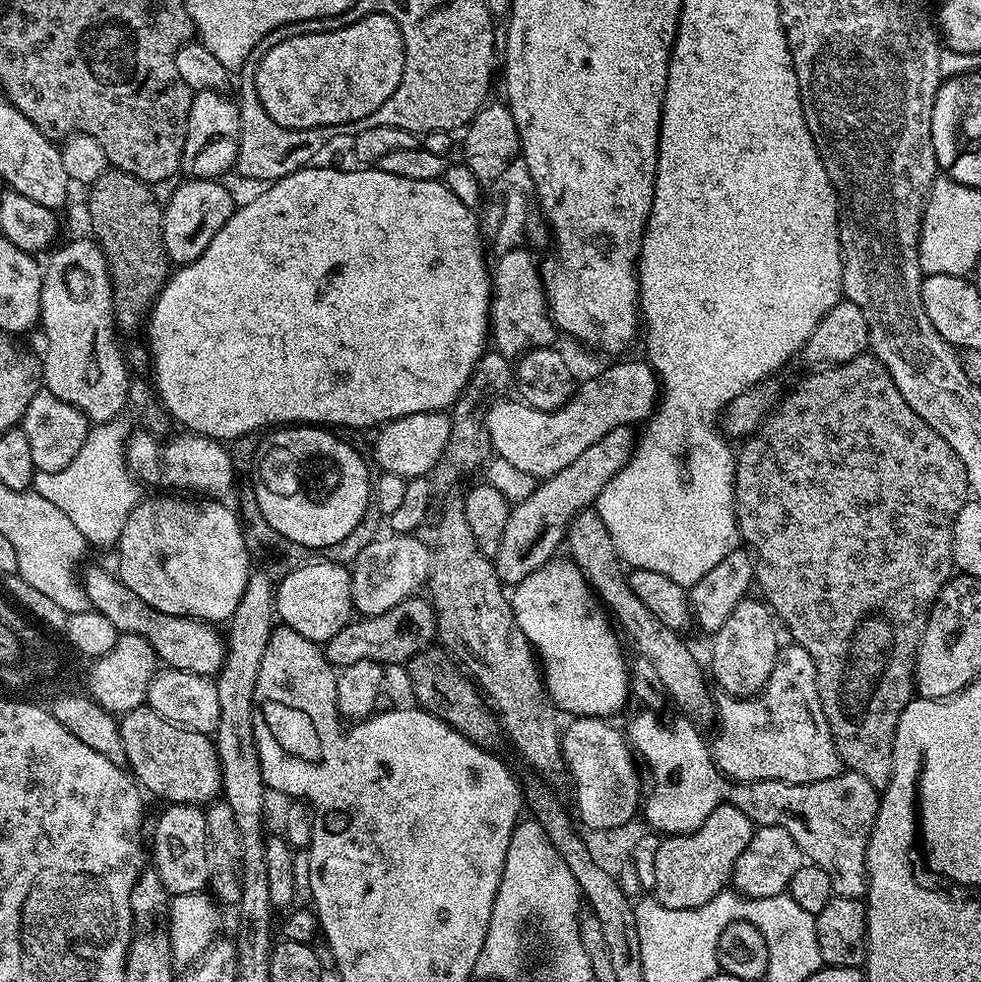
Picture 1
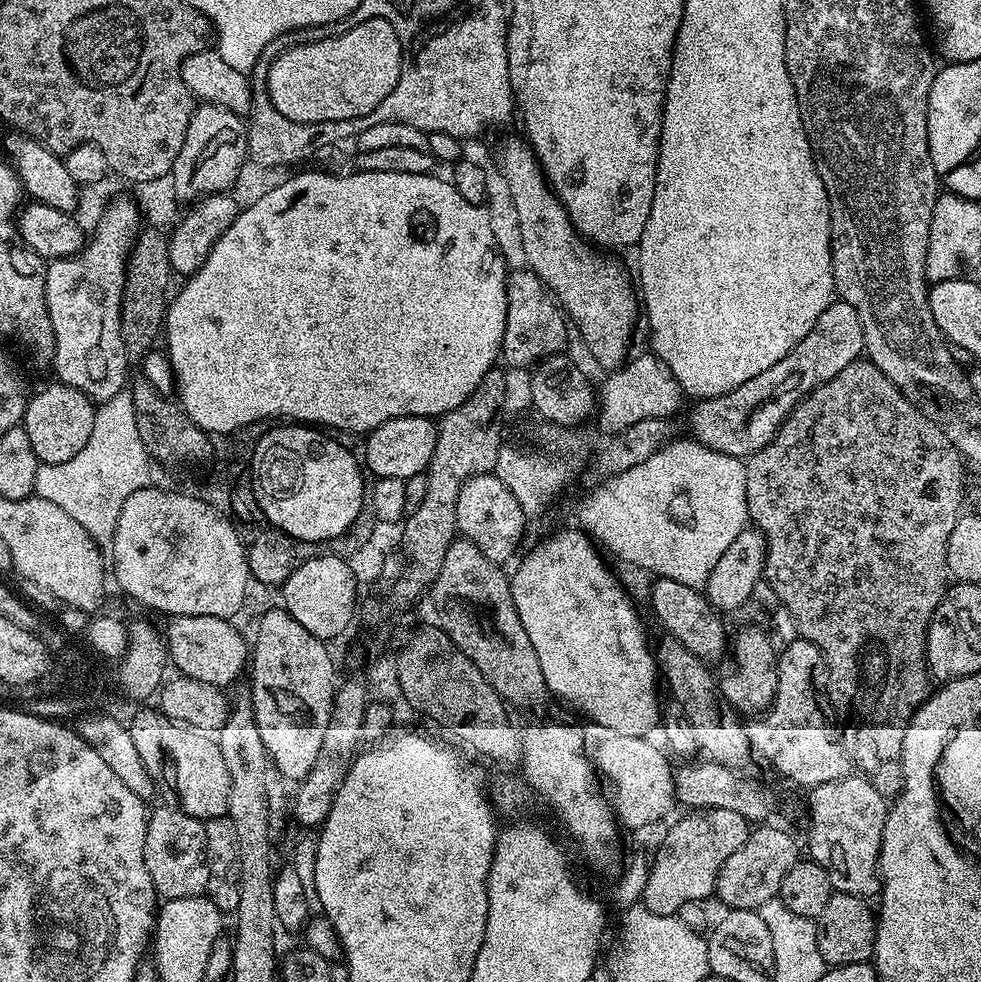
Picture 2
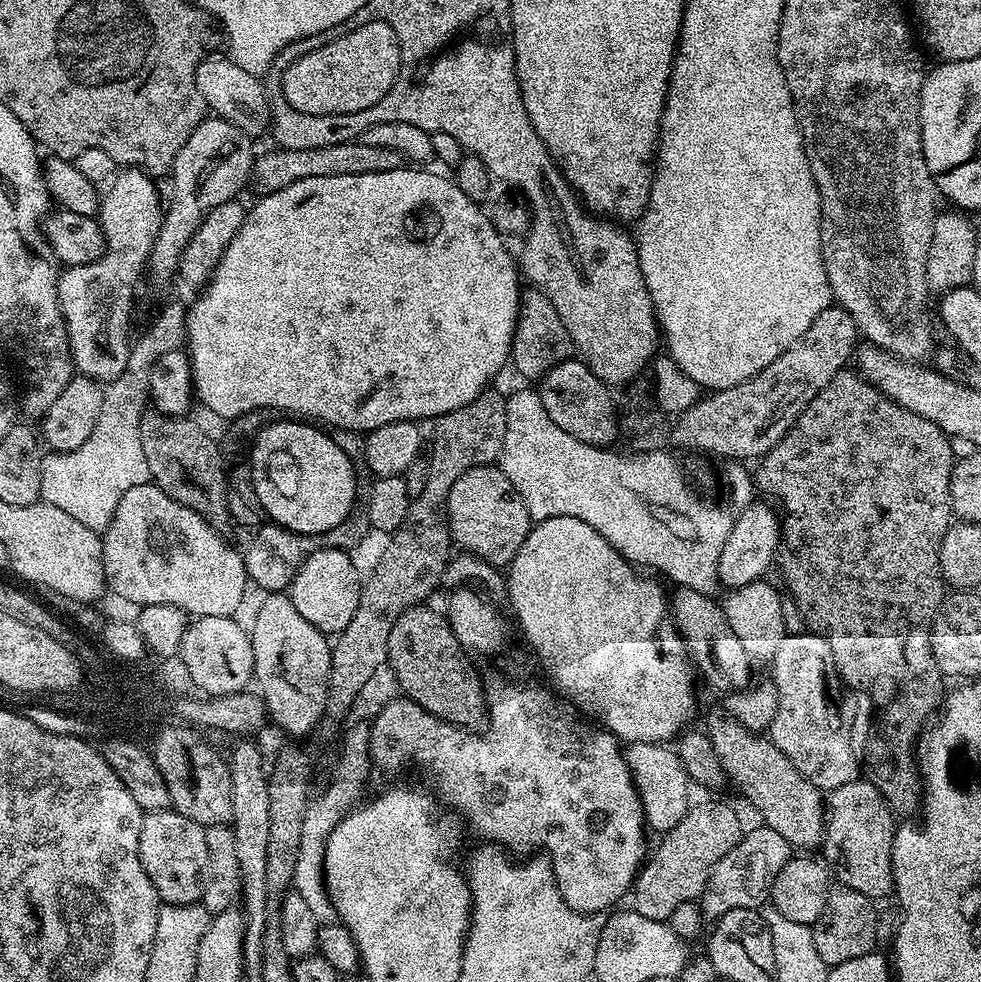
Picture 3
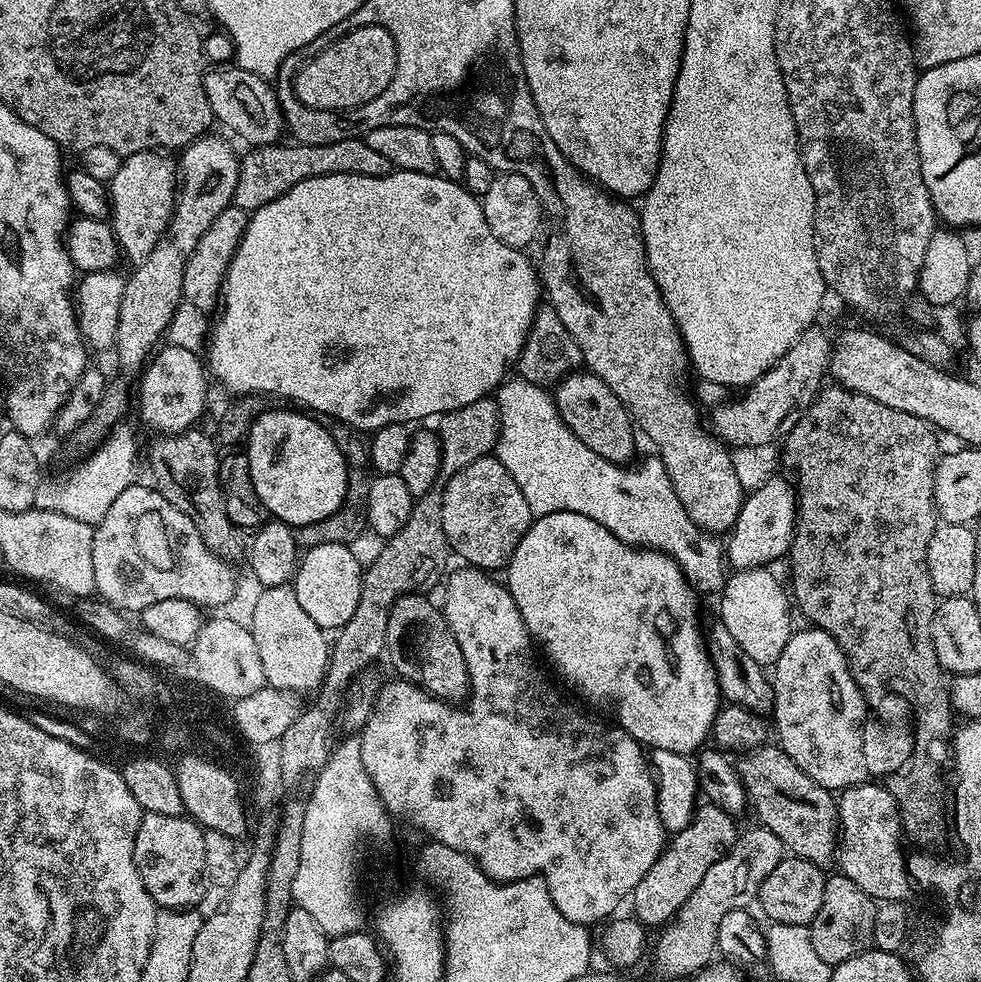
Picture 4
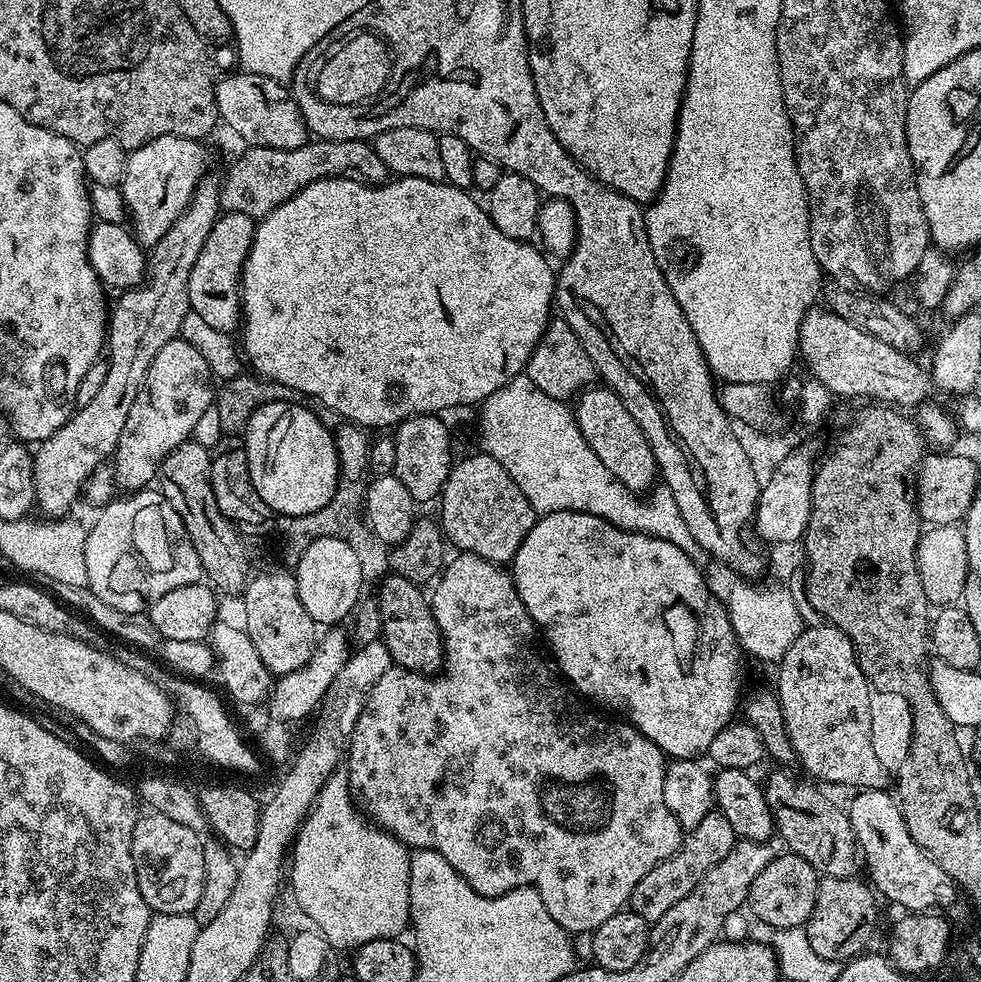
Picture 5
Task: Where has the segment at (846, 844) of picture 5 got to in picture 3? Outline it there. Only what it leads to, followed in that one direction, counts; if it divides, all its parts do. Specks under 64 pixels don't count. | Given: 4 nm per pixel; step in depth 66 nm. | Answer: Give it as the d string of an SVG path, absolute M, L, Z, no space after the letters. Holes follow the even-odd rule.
M720 710L709 718L706 733L725 777L740 787L767 827L778 830L796 850L812 850L808 848L823 841L826 800L821 789L815 788L772 740L746 730L733 716Z

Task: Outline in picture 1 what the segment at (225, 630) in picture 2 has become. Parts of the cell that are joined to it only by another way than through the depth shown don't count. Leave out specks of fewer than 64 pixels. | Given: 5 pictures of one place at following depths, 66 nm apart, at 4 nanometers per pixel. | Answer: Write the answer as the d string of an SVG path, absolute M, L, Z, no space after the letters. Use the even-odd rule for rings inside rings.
M85 567L82 572L82 583L88 595L89 605L95 611L106 614L115 626L117 633L138 634L154 646L157 661L167 667L177 668L190 674L202 674L215 677L224 665L226 640L215 632L211 623L202 620L191 620L188 616L167 616L154 606L142 602L134 590L130 590L115 575L112 576L104 568ZM85 571L85 572L84 572ZM165 660L165 661L164 661Z

